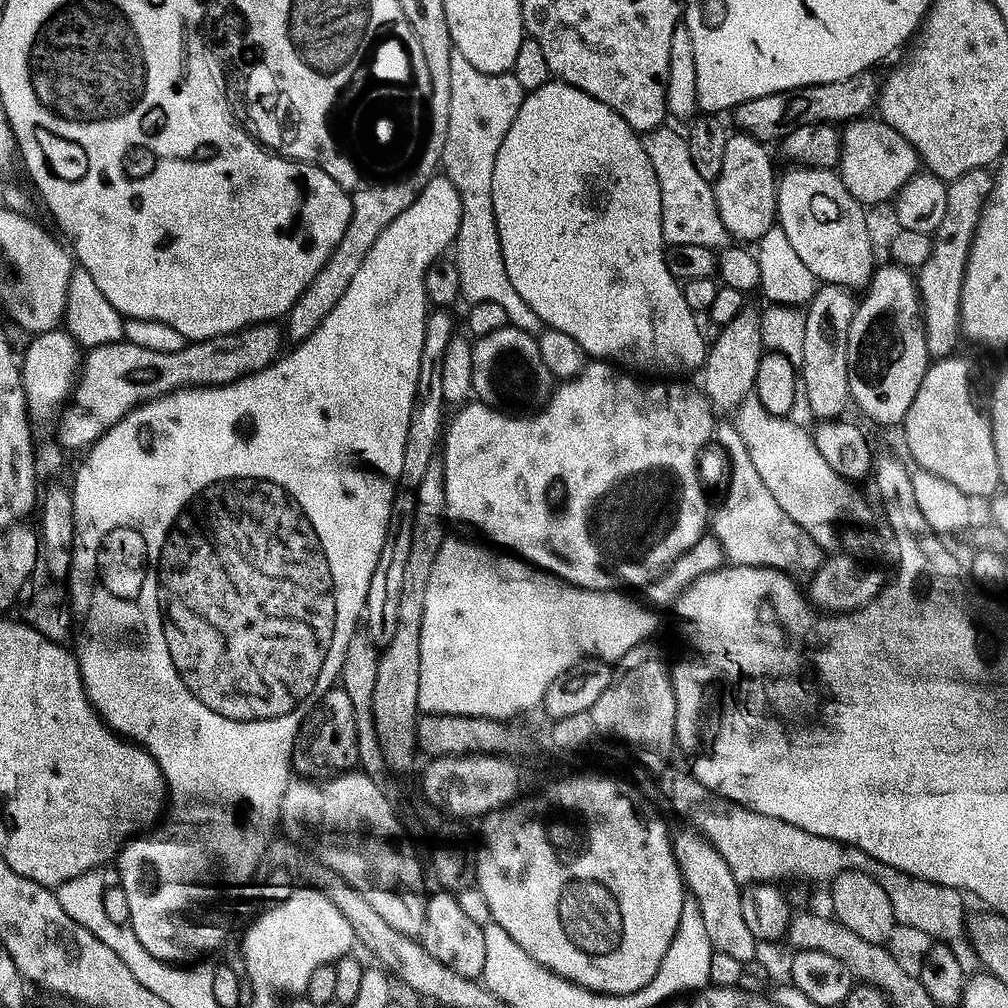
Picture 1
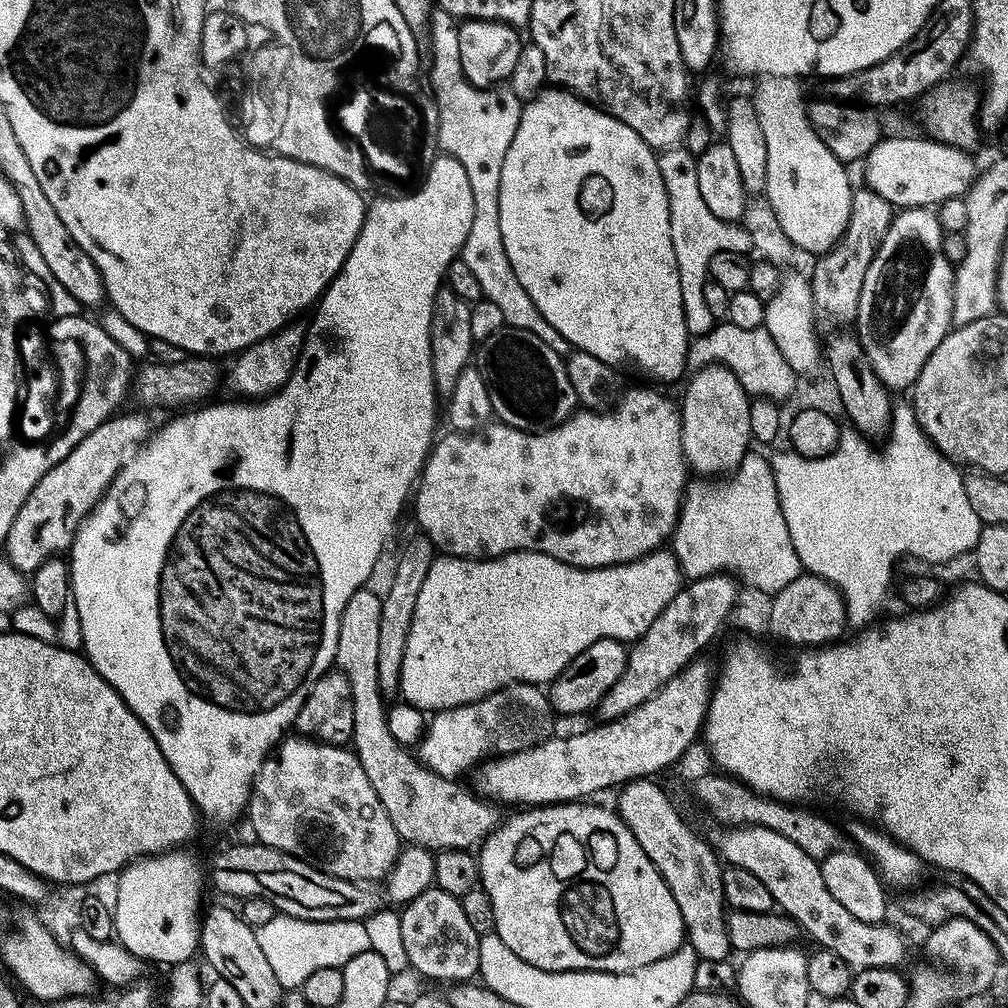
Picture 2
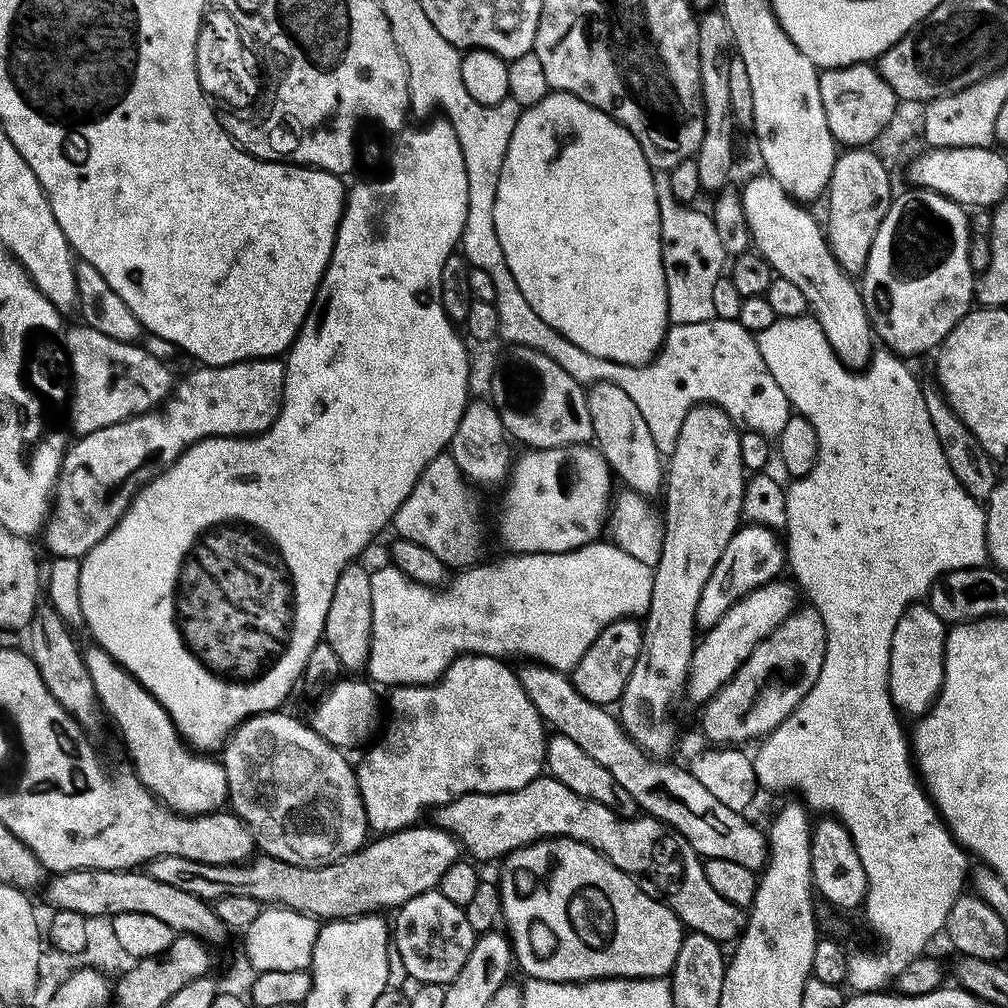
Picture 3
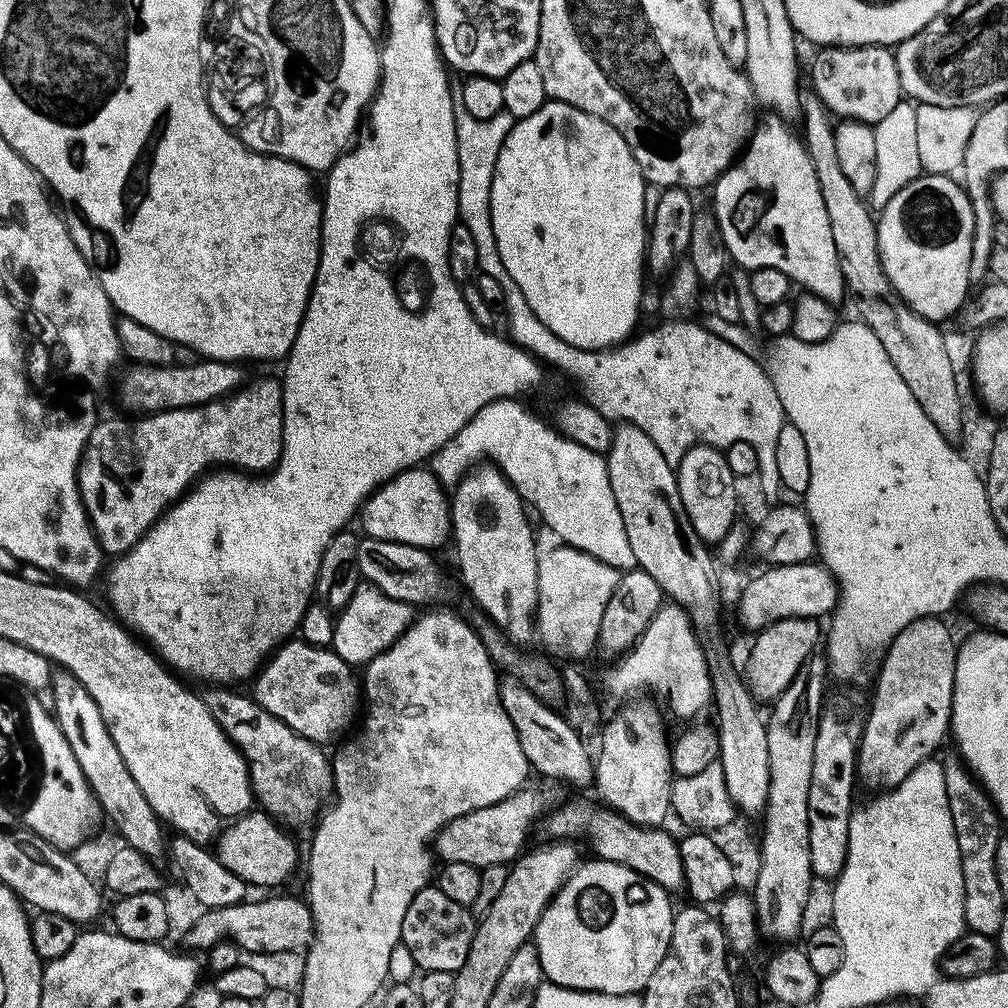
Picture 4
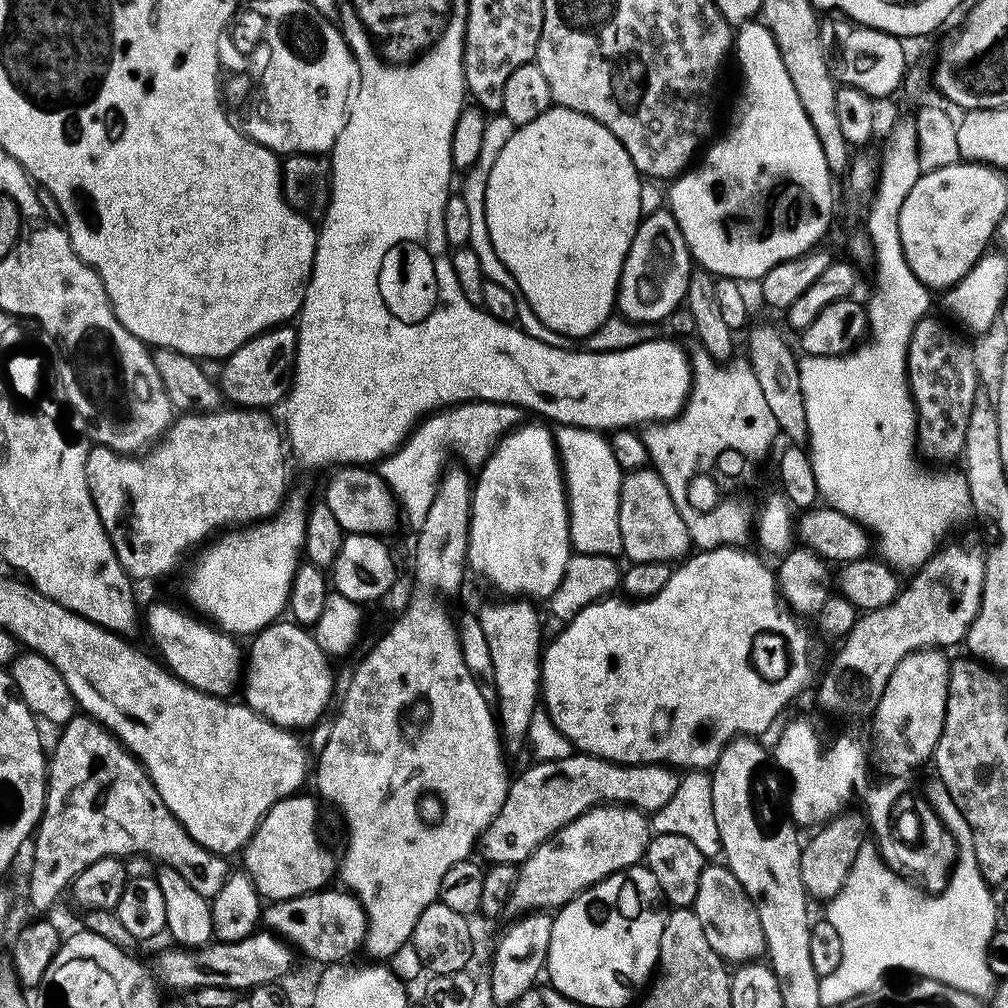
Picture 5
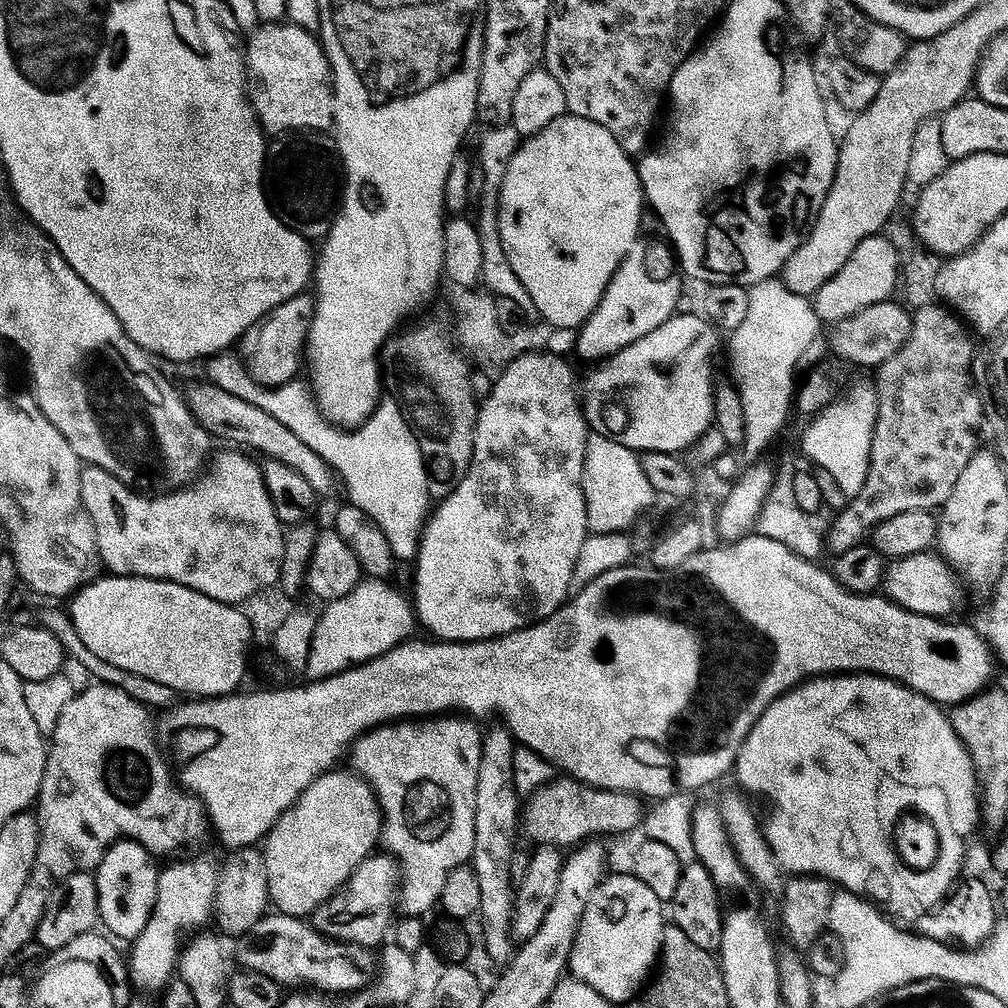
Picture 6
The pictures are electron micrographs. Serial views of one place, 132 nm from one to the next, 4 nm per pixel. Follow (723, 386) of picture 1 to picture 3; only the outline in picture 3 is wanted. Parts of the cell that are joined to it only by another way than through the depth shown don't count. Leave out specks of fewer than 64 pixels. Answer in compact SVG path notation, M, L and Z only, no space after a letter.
M699 404L690 410L690 414L686 414L682 430L678 430L678 442L666 460L666 483L662 488L665 500L662 515L664 541L660 561L655 564L652 574L650 606L642 620L642 650L638 654L638 662L634 662L634 670L630 670L626 690L622 690L618 701L621 728L645 754L653 758L667 757L664 755L671 750L676 740L676 728L668 717L668 711L672 703L682 696L688 682L688 667L698 636L696 611L698 598L702 598L702 586L706 586L706 578L710 578L714 566L718 566L722 550L726 550L730 538L734 538L737 528L742 524L746 469L739 446L741 433L736 423L716 405Z

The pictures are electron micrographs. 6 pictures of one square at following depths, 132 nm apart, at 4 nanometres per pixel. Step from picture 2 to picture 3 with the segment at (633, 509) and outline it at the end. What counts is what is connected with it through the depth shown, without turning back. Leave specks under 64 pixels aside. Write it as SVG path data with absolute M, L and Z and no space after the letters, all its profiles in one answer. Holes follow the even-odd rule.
M575 444L569 448L537 448L525 451L525 456L515 457L512 471L506 481L504 492L504 505L500 508L500 536L504 539L507 551L512 554L523 554L526 552L573 552L575 548L581 548L587 544L601 539L600 531L603 533L606 528L606 521L610 515L610 501L613 499L612 484L614 477L608 463L604 461L604 455L599 448L588 444ZM441 454L436 456L430 462L430 466L426 466L426 470L422 470L414 490L410 490L406 502L402 502L402 506L396 511L394 517L395 535L401 540L409 540L415 544L426 546L426 550L430 550L430 554L434 554L434 558L438 558L449 569L463 570L475 565L481 559L480 504L471 491L475 492L458 470L452 455Z

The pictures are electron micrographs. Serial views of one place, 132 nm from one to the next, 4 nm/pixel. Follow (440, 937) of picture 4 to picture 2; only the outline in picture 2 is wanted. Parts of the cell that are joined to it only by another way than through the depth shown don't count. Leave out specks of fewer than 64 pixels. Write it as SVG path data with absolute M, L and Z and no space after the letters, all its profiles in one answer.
M430 887L401 911L402 942L411 969L445 984L471 981L480 969L480 935L469 923L461 901L438 887Z

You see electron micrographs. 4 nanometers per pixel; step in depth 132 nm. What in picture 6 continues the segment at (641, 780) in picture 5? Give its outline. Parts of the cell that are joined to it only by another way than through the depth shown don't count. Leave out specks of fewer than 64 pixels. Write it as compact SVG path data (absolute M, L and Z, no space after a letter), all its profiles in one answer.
M564 774L559 778L553 778L548 783L541 785L527 797L522 808L522 832L529 836L533 845L555 844L557 846L576 846L581 842L594 838L596 834L606 832L632 832L641 827L645 817L645 801L634 792L619 792L609 788L595 788L584 784L581 780L574 780Z

